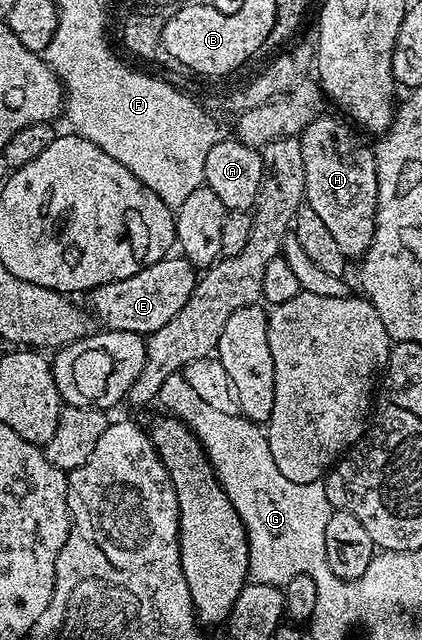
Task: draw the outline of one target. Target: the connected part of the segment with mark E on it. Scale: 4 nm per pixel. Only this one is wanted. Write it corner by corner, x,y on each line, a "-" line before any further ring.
172,257
159,258
154,264
143,266
132,276
95,288
96,314
104,321
103,325
107,329
147,336
158,332
162,324
166,324
173,316
178,316
178,312
182,312
196,287
198,270
187,258

